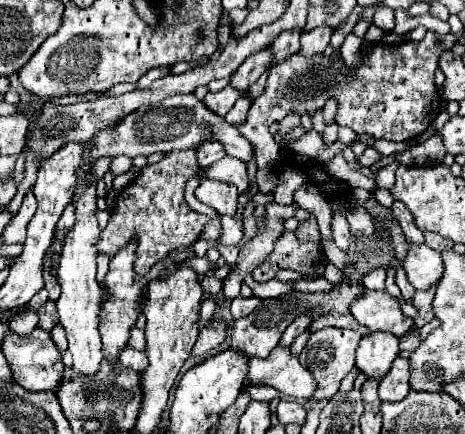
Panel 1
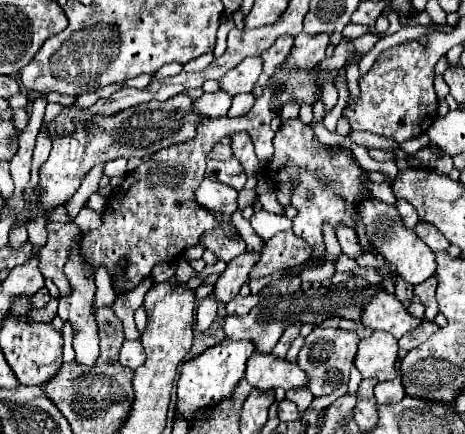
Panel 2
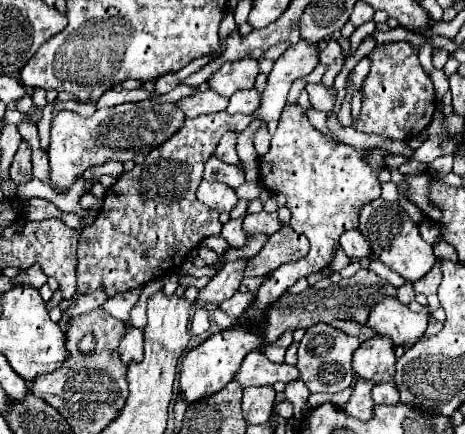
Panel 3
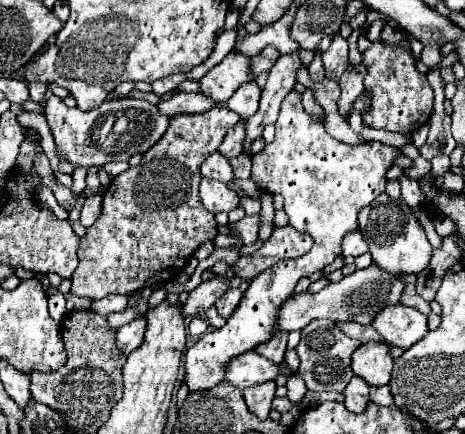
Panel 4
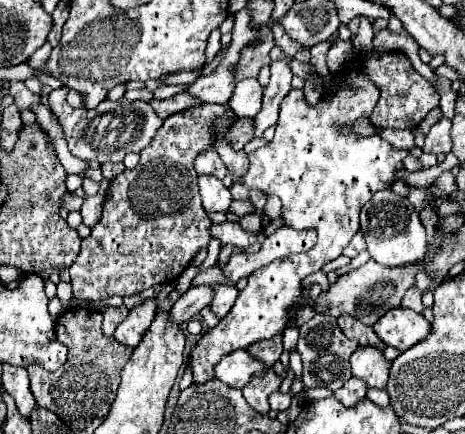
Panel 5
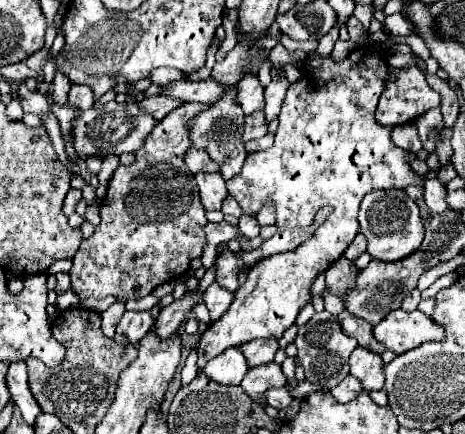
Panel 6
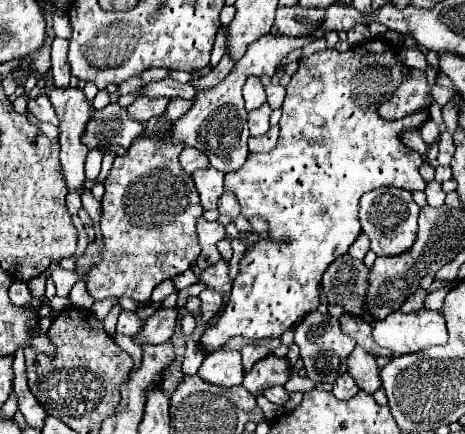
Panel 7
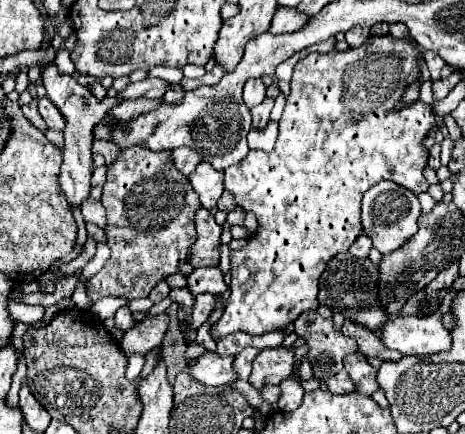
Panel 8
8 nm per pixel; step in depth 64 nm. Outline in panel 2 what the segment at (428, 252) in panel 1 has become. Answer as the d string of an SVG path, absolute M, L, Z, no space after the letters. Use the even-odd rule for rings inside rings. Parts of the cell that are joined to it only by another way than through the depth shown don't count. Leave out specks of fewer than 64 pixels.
M368 198L362 202L360 206L360 214L362 214L362 220L366 224L366 234L368 238L374 242L376 250L396 266L398 270L398 276L402 276L406 282L410 284L422 284L424 280L428 280L430 276L436 274L436 260L434 260L434 252L414 234L414 230L408 230L400 216L398 216L398 210L396 206L388 206L380 200L374 200L374 198Z

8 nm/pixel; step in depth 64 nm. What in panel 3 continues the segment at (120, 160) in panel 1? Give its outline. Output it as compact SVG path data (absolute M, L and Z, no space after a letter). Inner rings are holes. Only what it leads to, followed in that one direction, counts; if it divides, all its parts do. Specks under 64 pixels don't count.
M106 162L101 166L96 166L96 168L90 168L90 172L88 172L88 174L84 174L84 178L86 178L86 180L90 180L90 176L100 178L100 176L104 174L117 178L122 174L122 172L124 172L123 166L124 164L122 164L122 162Z

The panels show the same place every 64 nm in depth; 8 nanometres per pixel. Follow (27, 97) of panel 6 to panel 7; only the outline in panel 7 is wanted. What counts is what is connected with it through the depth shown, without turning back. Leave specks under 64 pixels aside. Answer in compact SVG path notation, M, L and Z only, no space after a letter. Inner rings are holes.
M38 94L36 98L30 98L28 100L28 112L34 114L36 118L44 120L44 122L50 122L54 126L58 126L58 120L56 120L56 112L48 100L46 94Z

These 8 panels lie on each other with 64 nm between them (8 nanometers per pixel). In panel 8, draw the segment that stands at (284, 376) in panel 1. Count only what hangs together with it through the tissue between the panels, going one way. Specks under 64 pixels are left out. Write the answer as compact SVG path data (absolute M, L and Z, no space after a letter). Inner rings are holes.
M206 352L204 356L200 356L188 366L188 372L206 386L224 386L238 380L234 370L234 358L220 356L216 352Z

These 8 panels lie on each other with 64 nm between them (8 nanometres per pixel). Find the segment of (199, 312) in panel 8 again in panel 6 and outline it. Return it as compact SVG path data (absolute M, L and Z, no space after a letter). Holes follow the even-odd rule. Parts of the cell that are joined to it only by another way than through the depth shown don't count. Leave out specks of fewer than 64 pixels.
M210 284L206 288L206 296L204 296L204 304L210 310L210 318L218 320L232 304L234 300L234 292L226 292L226 288L222 288L220 284Z

